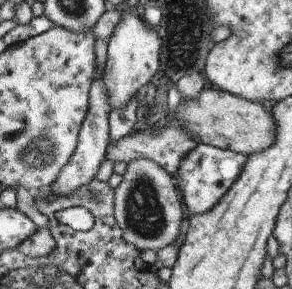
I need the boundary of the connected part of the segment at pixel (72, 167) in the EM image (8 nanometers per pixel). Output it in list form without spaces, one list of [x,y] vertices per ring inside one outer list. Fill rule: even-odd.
[[[95,69],[89,86],[87,111],[78,131],[78,144],[76,144],[74,154],[70,155],[66,166],[58,172],[58,176],[54,178],[48,187],[38,192],[31,192],[34,203],[38,202],[38,200],[46,202],[48,198],[54,198],[54,196],[68,196],[68,194],[72,194],[82,184],[88,184],[92,178],[95,178],[96,170],[98,170],[98,166],[104,160],[104,152],[109,140],[108,113],[110,112],[110,102],[108,100],[110,98],[106,96],[106,86],[102,84],[102,74],[104,72],[101,70],[101,72],[97,73]]]

